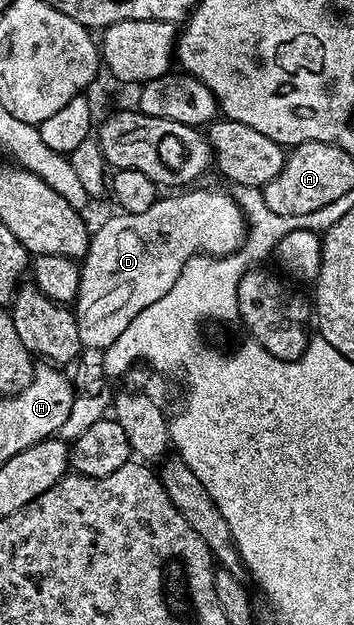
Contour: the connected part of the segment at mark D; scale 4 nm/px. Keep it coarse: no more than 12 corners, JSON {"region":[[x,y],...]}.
{"region":[[169,193],[92,232],[75,300],[104,352],[195,254],[240,249],[232,194]]}

